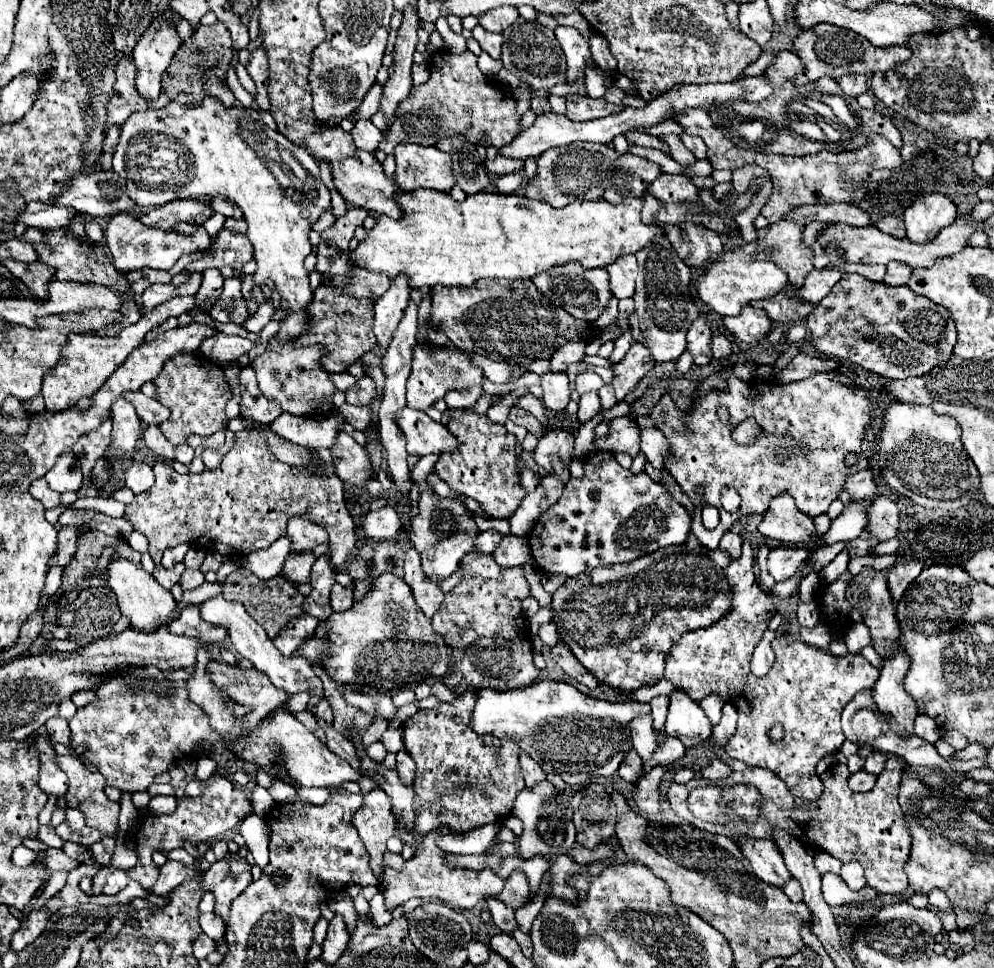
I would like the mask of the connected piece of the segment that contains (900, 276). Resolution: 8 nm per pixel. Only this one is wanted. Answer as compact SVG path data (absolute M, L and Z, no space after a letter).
M890 261L890 263L886 265L886 277L884 277L884 283L890 285L890 287L906 285L906 281L910 279L910 273L912 273L912 267L906 267L904 263Z

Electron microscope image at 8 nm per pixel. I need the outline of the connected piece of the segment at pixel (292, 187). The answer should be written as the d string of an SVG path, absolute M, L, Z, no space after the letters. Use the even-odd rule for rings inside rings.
M206 97L200 105L180 105L168 103L162 109L148 109L144 113L132 113L128 121L122 125L120 143L114 153L114 171L126 179L128 195L136 205L150 207L150 205L166 205L174 199L186 197L226 197L244 213L248 223L248 237L254 245L254 259L258 269L254 273L254 285L262 289L276 291L286 307L286 317L280 321L278 333L268 341L268 349L252 361L252 367L258 377L258 387L268 399L278 399L282 411L292 415L322 415L334 409L334 391L336 385L330 381L330 373L322 369L320 359L326 355L324 345L298 345L298 339L310 329L310 315L308 305L312 303L312 289L308 281L308 271L304 267L304 259L312 253L312 245L308 241L310 225L318 221L318 217L330 207L330 191L320 181L320 171L312 155L286 141L282 133L270 129L262 119L260 113L246 107L224 107L218 99ZM270 161L286 165L286 185L282 185L276 175L270 171Z

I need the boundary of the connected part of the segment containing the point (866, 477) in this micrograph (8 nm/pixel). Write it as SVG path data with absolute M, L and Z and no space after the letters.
M864 469L854 473L852 477L846 479L846 491L856 499L856 501L872 501L878 497L878 485L876 485L876 475L872 469Z

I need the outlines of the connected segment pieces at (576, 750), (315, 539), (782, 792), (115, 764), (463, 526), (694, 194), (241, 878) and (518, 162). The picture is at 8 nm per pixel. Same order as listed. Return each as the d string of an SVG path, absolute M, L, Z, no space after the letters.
M538 681L512 691L480 689L470 725L476 733L510 737L530 753L546 773L558 773L568 785L578 785L612 777L618 771L626 753L632 749L630 721L648 713L648 703L608 703L588 697L564 681Z
M304 517L288 521L288 537L292 539L292 553L304 553L328 541L322 525L314 525L314 521L306 521Z
M723 753L719 759L730 765L734 771L732 773L734 777L723 780L701 778L700 784L715 784L721 788L725 785L736 785L736 783L754 785L762 795L760 815L756 825L740 821L732 821L725 826L697 822L696 825L700 829L712 834L724 835L736 843L738 835L772 839L772 829L782 827L790 835L804 839L804 843L808 847L822 849L842 863L860 861L864 867L868 885L880 893L902 893L908 887L904 865L910 859L910 831L904 823L904 813L898 805L898 791L900 791L902 773L904 773L904 763L898 757L890 757L886 761L886 769L878 775L874 789L868 793L850 791L846 765L828 767L826 771L820 774L820 779L824 783L824 791L822 791L822 797L818 801L802 801L800 797L794 797L790 793L790 789L786 789L786 783L770 771L748 767L740 761L730 759L726 753Z
M130 667L106 675L94 689L94 701L80 707L70 719L70 745L84 747L82 757L106 777L108 785L130 793L146 791L154 783L156 775L166 773L172 763L180 763L204 743L210 745L212 755L228 753L230 749L226 749L226 741L210 729L210 717L206 717L206 711L200 705L194 705L188 697L186 681L190 673L194 673L194 667L174 671L162 671L158 667Z
M424 489L418 499L418 513L410 519L410 541L416 551L422 555L422 569L432 579L446 579L458 567L466 553L474 551L474 539L480 529L474 521L474 515L466 509L460 499L440 497L432 489Z
M664 173L656 181L652 181L646 193L654 195L658 201L666 201L666 203L698 201L698 189L690 183L690 179L682 177L682 175L670 175L670 173Z
M232 855L232 867L230 867L230 875L212 889L214 899L216 899L216 913L224 919L224 923L228 923L228 911L230 911L230 903L252 883L252 875L250 875L250 865L238 857Z
M498 155L494 161L484 161L486 169L494 175L506 175L506 173L514 173L514 171L522 171L524 169L524 161L522 159L512 159L512 157L504 157Z

